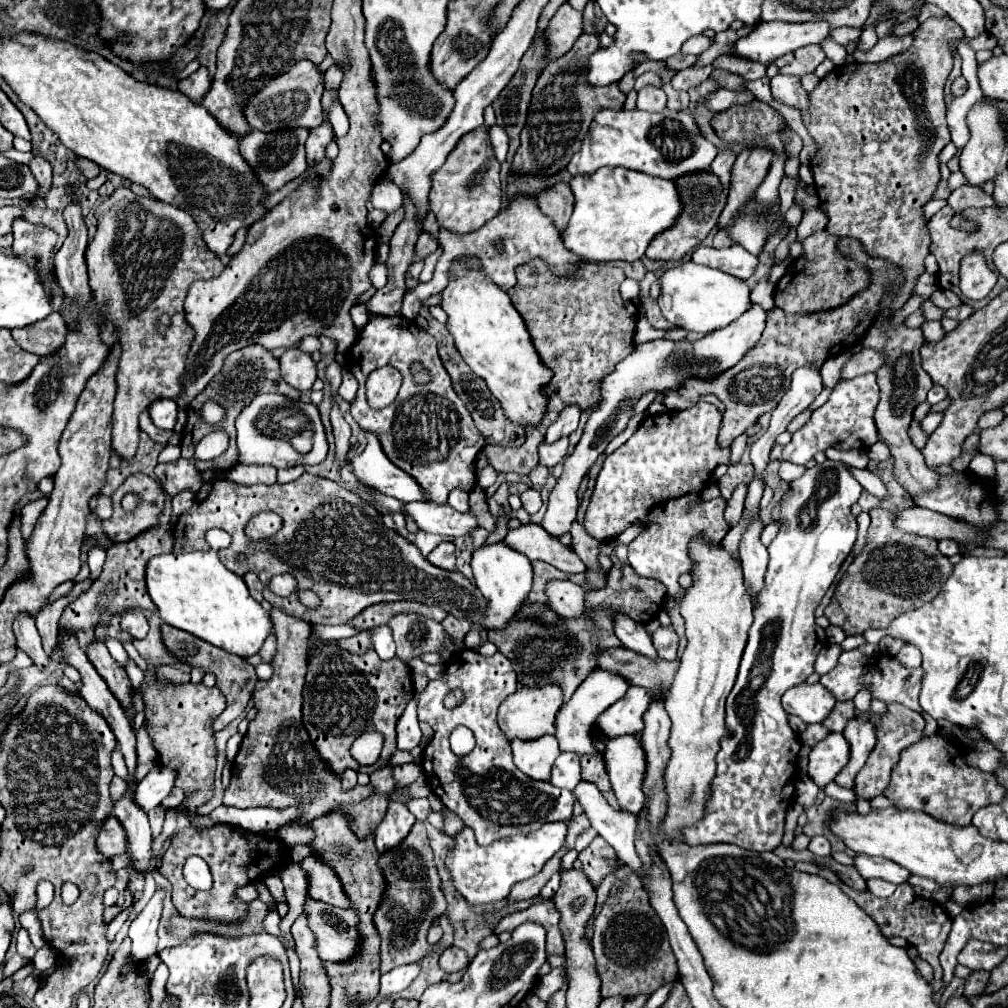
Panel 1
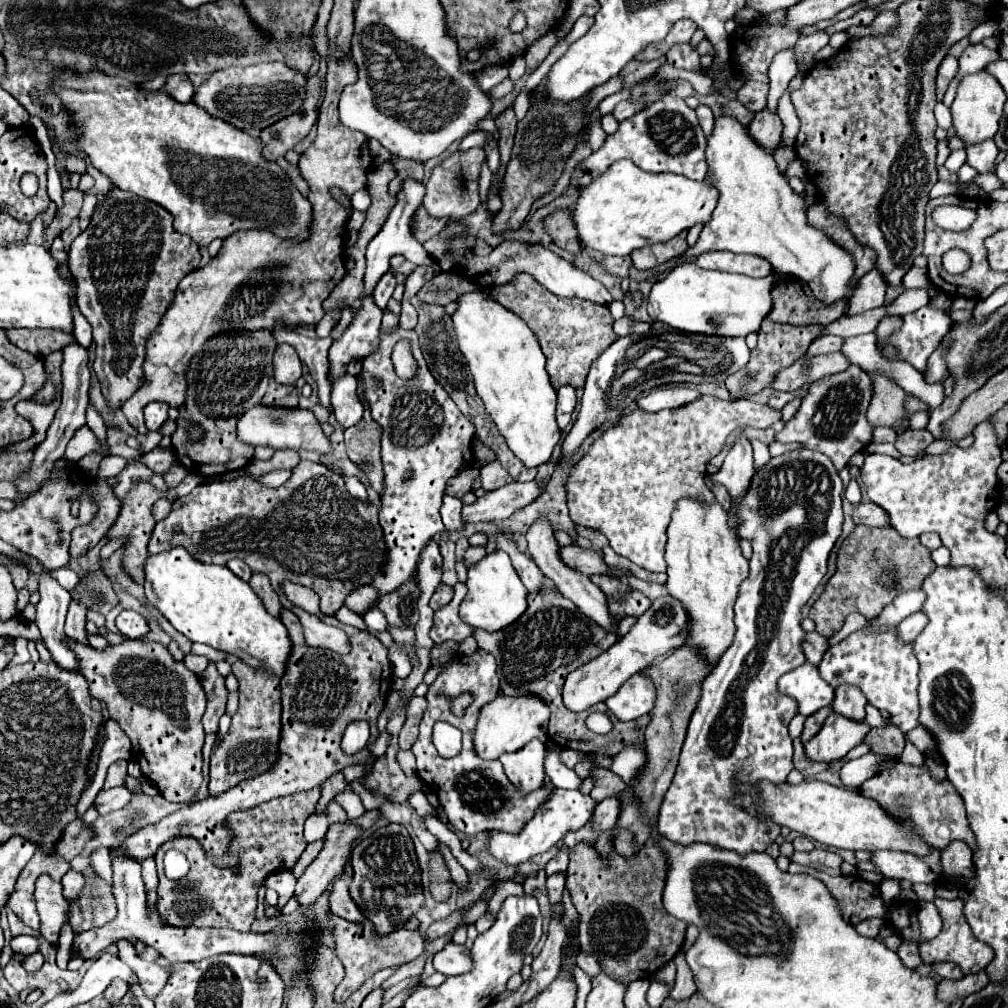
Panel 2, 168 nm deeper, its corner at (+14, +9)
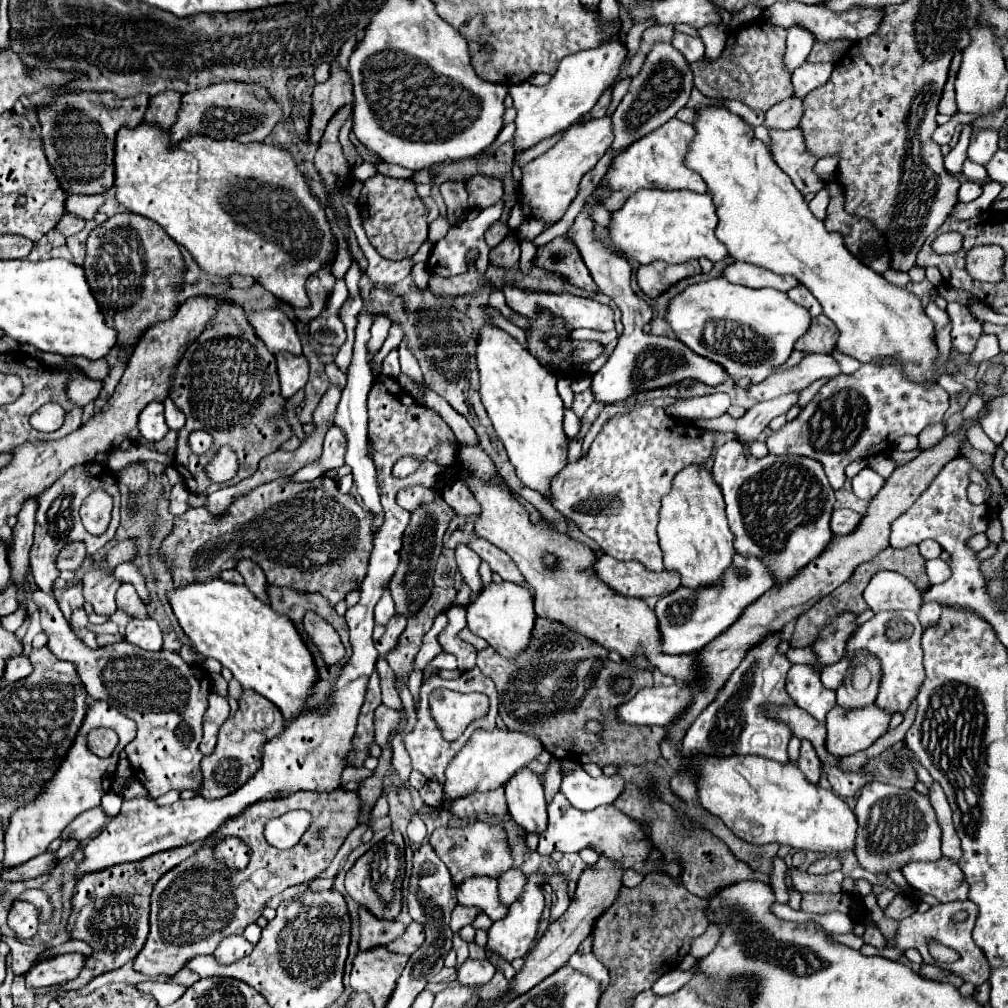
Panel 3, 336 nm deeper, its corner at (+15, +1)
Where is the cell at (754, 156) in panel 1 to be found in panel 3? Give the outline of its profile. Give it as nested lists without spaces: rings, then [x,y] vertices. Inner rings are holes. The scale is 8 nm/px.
[[[788,97],[766,111],[766,127],[794,129],[794,127],[798,127],[802,113],[804,113],[802,99],[800,97]]]

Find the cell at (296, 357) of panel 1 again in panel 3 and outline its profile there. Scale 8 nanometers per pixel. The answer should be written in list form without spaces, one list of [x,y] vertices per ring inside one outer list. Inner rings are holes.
[[[276,353],[276,361],[278,361],[278,377],[280,377],[282,397],[290,399],[308,381],[308,373],[310,373],[308,359],[304,355]]]

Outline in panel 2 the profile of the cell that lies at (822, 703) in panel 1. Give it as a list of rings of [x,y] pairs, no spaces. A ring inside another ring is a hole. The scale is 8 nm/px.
[[[809,661],[801,665],[801,669],[793,669],[793,673],[785,673],[779,683],[779,691],[787,697],[793,697],[797,701],[801,715],[813,715],[821,707],[831,705],[833,701],[833,689],[821,679],[815,665]]]

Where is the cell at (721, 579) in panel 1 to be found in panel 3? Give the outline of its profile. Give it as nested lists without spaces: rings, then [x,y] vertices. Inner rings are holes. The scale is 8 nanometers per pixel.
[[[688,465],[676,473],[670,493],[662,497],[658,537],[664,551],[664,567],[678,571],[684,587],[696,589],[718,583],[722,571],[732,565],[734,545],[724,507],[722,491],[704,465]]]

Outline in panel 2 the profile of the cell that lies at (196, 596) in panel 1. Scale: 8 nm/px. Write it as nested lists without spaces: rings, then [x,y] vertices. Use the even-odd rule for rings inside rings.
[[[183,547],[149,555],[145,561],[145,597],[189,641],[237,655],[251,667],[263,663],[283,675],[291,645],[285,625],[269,615],[253,589],[227,567],[201,563]]]

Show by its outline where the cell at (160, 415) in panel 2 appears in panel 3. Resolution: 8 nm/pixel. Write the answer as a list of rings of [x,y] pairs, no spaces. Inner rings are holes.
[[[150,403],[144,407],[144,411],[140,413],[140,433],[144,439],[148,439],[150,443],[160,441],[170,429],[164,421],[164,405],[162,403]]]

